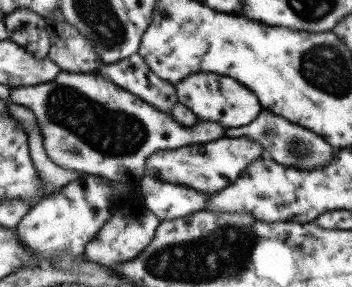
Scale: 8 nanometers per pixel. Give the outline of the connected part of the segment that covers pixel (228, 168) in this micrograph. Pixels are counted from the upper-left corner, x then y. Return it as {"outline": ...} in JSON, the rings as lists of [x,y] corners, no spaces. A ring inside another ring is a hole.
{"outline":[[[220,138],[218,142],[204,144],[204,152],[200,148],[202,146],[183,146],[150,155],[146,159],[145,176],[175,185],[186,185],[207,194],[217,193],[230,186],[244,173],[244,166],[262,154],[262,146],[258,146],[258,142],[250,142],[248,138]]]}

